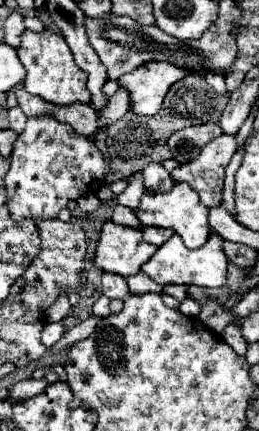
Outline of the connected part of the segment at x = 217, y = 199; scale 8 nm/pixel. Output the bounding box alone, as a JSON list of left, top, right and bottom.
[171,134,237,208]

